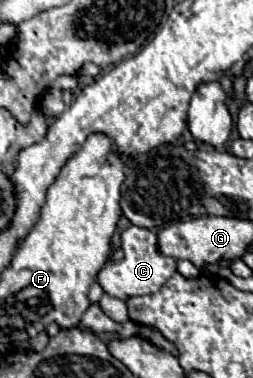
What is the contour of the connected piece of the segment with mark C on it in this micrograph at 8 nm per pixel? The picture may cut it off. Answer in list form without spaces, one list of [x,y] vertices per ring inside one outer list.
[[[130,225],[120,231],[120,241],[122,241],[124,259],[122,261],[108,261],[98,271],[98,283],[104,289],[104,293],[108,293],[110,297],[128,299],[134,295],[148,295],[148,293],[160,291],[160,287],[176,271],[176,259],[160,255],[160,247],[156,247],[156,233],[150,229]]]

